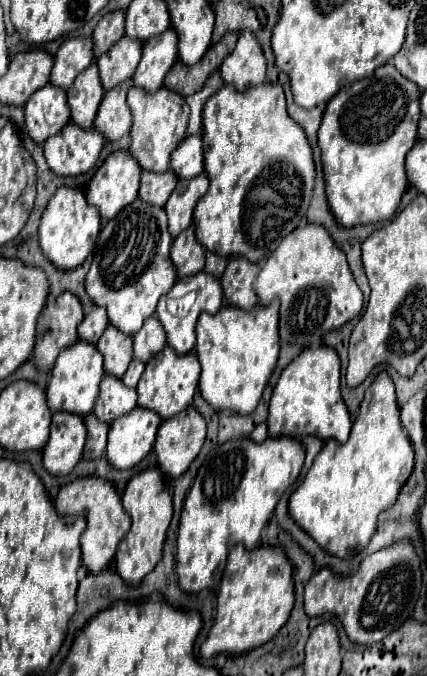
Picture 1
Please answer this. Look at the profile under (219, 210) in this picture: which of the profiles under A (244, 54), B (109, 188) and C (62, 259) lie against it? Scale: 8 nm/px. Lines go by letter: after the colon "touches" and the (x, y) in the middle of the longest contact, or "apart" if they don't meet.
A: touches (243, 90)
B: apart
C: apart

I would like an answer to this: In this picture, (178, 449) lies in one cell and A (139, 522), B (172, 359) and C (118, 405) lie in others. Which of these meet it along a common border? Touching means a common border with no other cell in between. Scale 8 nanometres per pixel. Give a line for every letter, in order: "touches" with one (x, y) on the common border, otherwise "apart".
A: touches (162, 471)
B: touches (177, 412)
C: apart

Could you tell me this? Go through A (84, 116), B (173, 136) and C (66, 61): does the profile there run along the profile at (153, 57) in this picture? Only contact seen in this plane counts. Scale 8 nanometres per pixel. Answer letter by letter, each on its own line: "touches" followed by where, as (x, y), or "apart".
A: apart
B: touches (145, 89)
C: apart

